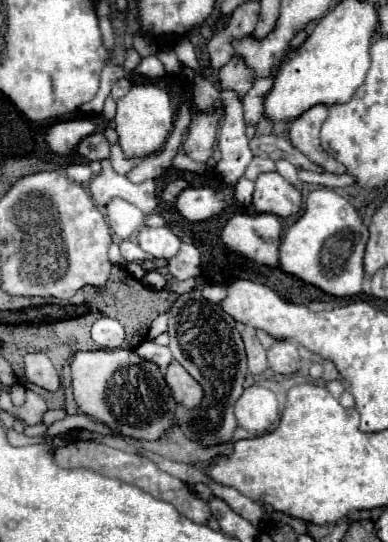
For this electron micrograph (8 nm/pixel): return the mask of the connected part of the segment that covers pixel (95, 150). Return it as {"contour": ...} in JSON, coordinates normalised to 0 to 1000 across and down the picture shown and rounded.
{"contour":[[[232,247],[206,262],[201,284],[227,295],[268,295],[284,292],[284,266],[268,247]]]}

